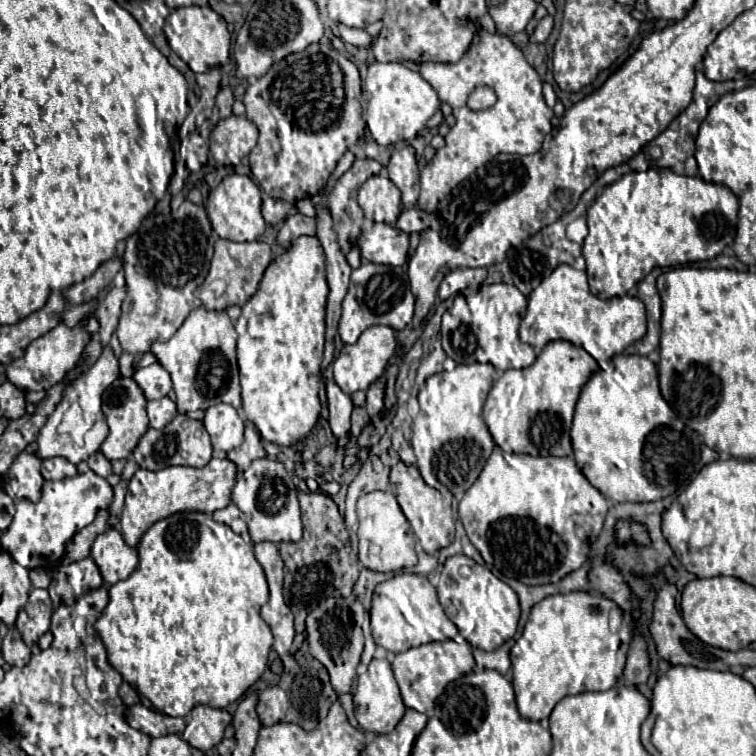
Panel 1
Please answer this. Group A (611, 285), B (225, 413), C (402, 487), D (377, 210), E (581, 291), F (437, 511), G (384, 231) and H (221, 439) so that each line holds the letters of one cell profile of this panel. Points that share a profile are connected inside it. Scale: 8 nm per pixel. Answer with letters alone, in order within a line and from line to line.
A
B H
C F
D
E
G

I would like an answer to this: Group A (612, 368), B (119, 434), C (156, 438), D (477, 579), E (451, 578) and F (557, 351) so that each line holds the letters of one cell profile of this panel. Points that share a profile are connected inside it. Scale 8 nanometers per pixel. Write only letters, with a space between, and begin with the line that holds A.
A
B
C
D E
F

